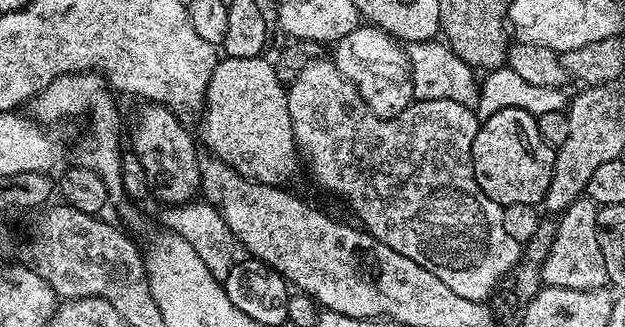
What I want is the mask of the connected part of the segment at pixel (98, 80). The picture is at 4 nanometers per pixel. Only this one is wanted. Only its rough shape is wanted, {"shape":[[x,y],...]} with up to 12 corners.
{"shape":[[101,74],[62,75],[30,102],[41,123],[92,113],[75,164],[124,197],[120,113]]}

